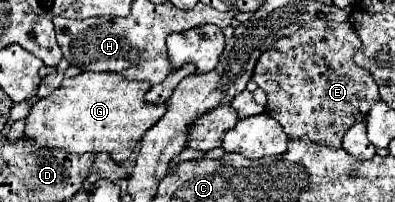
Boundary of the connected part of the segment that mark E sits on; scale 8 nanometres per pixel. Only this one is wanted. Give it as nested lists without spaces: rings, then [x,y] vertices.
[[[313,20],[261,54],[253,80],[267,94],[267,114],[283,126],[289,138],[309,136],[317,144],[341,148],[343,134],[355,122],[365,120],[371,106],[379,102],[377,82],[353,62],[359,46],[349,22]]]

